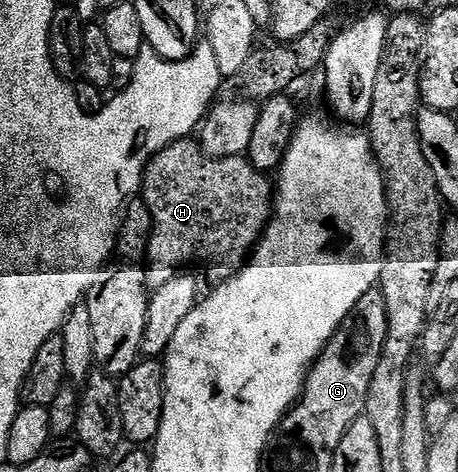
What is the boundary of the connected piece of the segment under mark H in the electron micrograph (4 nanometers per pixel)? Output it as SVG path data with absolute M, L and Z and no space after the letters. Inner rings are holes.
M193 138L177 139L150 158L142 175L140 198L146 204L154 228L146 250L148 275L159 284L168 282L185 263L215 263L218 267L237 269L249 260L266 230L272 214L272 183L257 171L249 158L237 155L227 159L211 159Z

